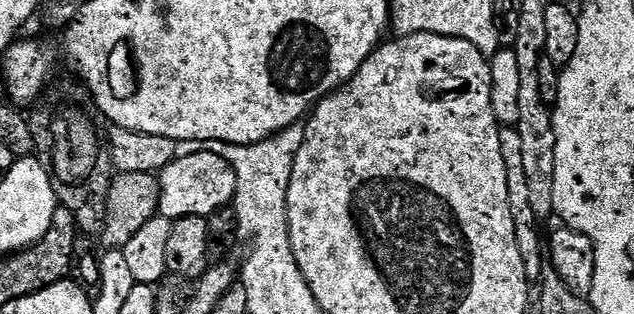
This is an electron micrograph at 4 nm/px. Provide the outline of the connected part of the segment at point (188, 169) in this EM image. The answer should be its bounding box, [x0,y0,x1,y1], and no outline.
[159,151,237,221]

